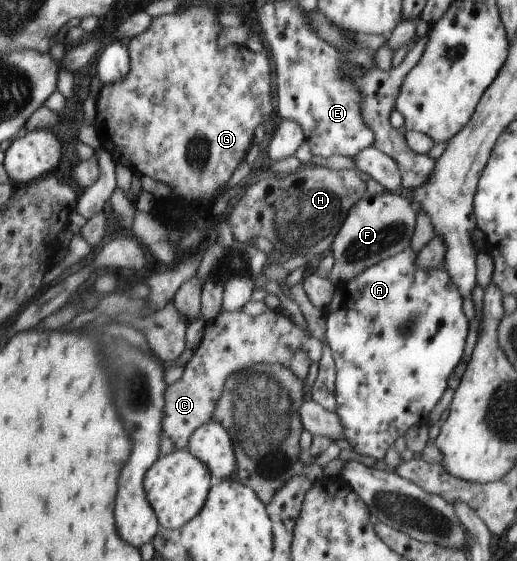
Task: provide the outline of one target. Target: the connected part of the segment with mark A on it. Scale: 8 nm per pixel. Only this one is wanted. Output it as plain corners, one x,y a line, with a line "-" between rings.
411,247
402,250
400,254
391,256
390,258
381,260
378,264
370,266
362,274
358,274
356,278
350,280
348,283
341,283
337,287
337,292
332,307
325,310
325,319
327,326
327,341
331,348
332,356
336,368
335,380
335,400
337,402
337,409
335,412
342,422
346,440
351,444
353,450
358,454
366,454
372,456
376,460
384,459
388,448
396,442
400,436
406,434
406,430
410,430
412,426
427,423
430,412
438,404
438,400
442,398
442,394
448,388
448,378
454,371
454,368
462,360
462,356
470,350
470,343
466,340
469,330
469,321
462,312
462,304
465,299
460,294
458,286
452,282
452,278
442,266
437,268
418,268
418,266
411,267
418,260
418,252
414,252

